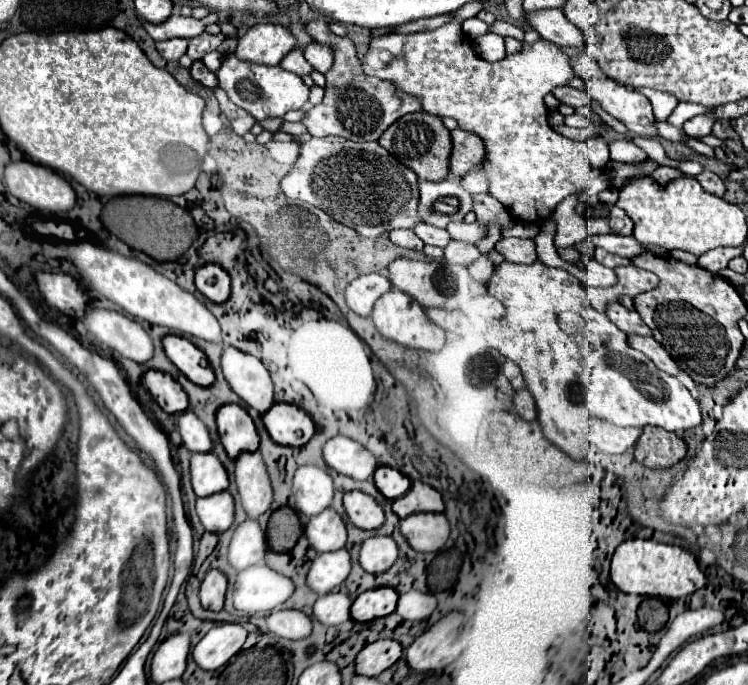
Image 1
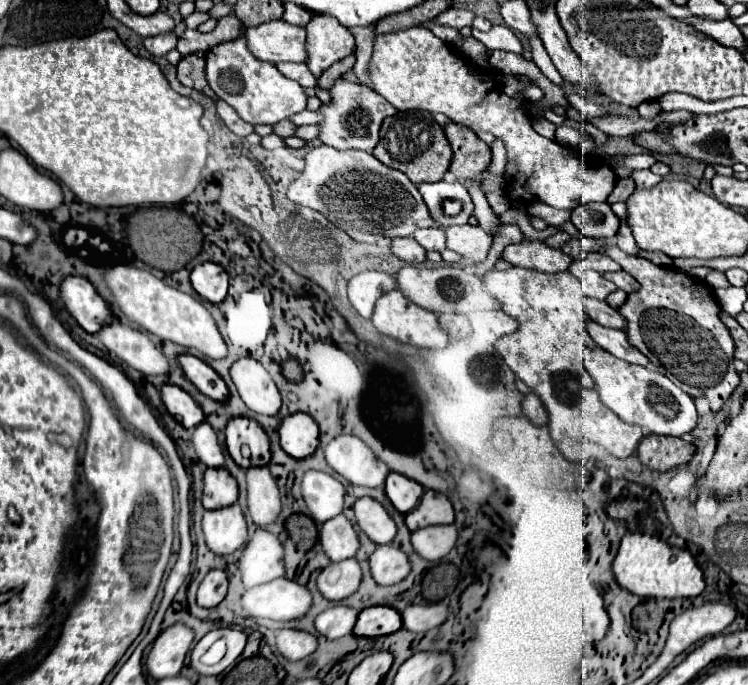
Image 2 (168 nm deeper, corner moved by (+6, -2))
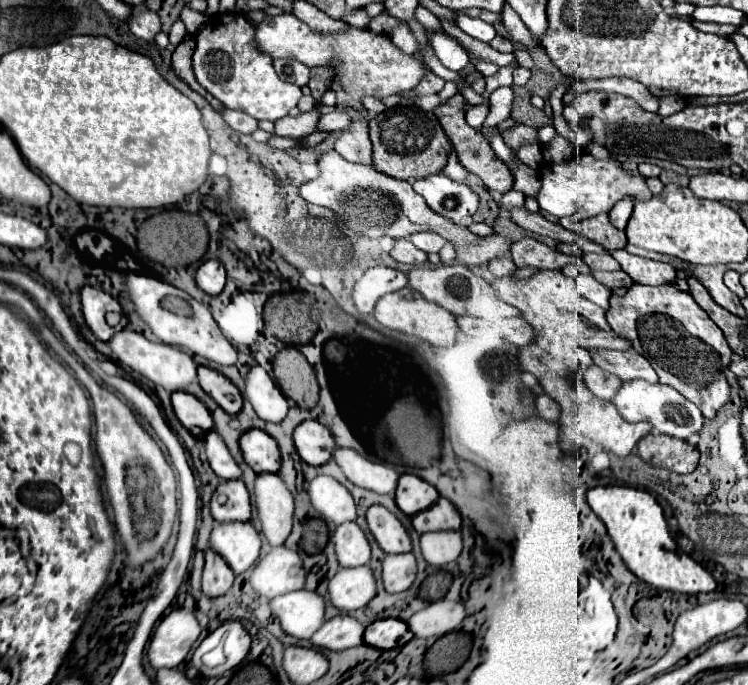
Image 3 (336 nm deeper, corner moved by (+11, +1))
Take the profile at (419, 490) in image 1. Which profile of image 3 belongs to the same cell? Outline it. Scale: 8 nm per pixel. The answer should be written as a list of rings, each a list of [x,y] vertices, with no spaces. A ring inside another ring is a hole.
[[[444,497],[436,501],[436,505],[430,505],[428,509],[416,513],[412,517],[414,529],[422,535],[428,531],[442,531],[442,529],[460,529],[460,513],[458,509]]]

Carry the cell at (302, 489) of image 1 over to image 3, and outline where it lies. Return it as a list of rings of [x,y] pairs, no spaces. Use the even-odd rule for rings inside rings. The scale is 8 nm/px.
[[[316,475],[308,485],[308,495],[312,507],[334,525],[344,521],[354,521],[356,505],[352,495],[344,485],[328,475]]]

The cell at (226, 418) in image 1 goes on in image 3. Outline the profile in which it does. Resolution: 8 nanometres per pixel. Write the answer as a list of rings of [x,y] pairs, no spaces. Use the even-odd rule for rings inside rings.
[[[248,429],[240,435],[240,451],[244,461],[256,473],[276,473],[280,467],[280,451],[276,441],[262,429]]]

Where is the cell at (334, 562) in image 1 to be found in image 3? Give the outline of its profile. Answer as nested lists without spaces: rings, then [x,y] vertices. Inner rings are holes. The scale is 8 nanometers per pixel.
[[[366,565],[340,567],[328,581],[328,595],[334,607],[340,611],[362,609],[376,593],[376,581]]]

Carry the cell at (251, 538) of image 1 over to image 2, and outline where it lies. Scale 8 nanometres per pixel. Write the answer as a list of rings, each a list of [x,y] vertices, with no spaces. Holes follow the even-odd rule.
[[[255,530],[249,536],[249,542],[243,548],[243,556],[239,560],[239,570],[243,574],[245,588],[283,578],[283,554],[285,550],[277,536],[273,536],[267,530]]]

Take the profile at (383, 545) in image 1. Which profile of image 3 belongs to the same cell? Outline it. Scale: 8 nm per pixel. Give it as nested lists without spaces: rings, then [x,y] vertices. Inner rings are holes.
[[[412,553],[386,555],[382,561],[382,583],[388,593],[406,591],[416,577],[416,559]]]

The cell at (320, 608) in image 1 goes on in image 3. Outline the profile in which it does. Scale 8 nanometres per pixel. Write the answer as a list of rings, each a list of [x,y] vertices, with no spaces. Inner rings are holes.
[[[334,615],[322,623],[322,627],[312,635],[312,643],[318,649],[342,651],[364,643],[364,627],[350,627],[350,615]]]

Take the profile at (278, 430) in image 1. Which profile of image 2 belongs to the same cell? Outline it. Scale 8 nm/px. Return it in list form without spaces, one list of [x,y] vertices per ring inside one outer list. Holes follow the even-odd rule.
[[[303,412],[287,416],[279,428],[281,448],[293,458],[309,458],[319,446],[319,426]]]

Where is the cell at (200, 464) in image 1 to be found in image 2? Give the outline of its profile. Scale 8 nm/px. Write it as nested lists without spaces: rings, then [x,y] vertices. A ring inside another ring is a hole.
[[[207,468],[205,470],[205,490],[203,506],[207,510],[219,510],[233,506],[239,498],[237,480],[225,468]]]

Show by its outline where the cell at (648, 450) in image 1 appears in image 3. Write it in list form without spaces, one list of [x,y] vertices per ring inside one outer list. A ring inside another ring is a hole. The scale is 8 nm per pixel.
[[[652,433],[638,441],[638,455],[654,467],[676,473],[692,473],[700,459],[700,451],[688,441]]]

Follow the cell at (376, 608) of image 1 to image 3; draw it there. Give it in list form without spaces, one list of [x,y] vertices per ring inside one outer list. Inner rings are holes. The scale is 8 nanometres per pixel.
[[[378,619],[370,623],[364,631],[364,643],[378,649],[392,649],[396,645],[404,645],[404,641],[412,639],[408,625],[400,619]]]

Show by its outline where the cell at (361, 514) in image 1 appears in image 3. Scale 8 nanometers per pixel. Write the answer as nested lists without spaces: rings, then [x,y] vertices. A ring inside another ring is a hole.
[[[372,505],[366,511],[366,523],[376,543],[384,553],[406,553],[410,551],[410,537],[402,523],[382,505]]]

